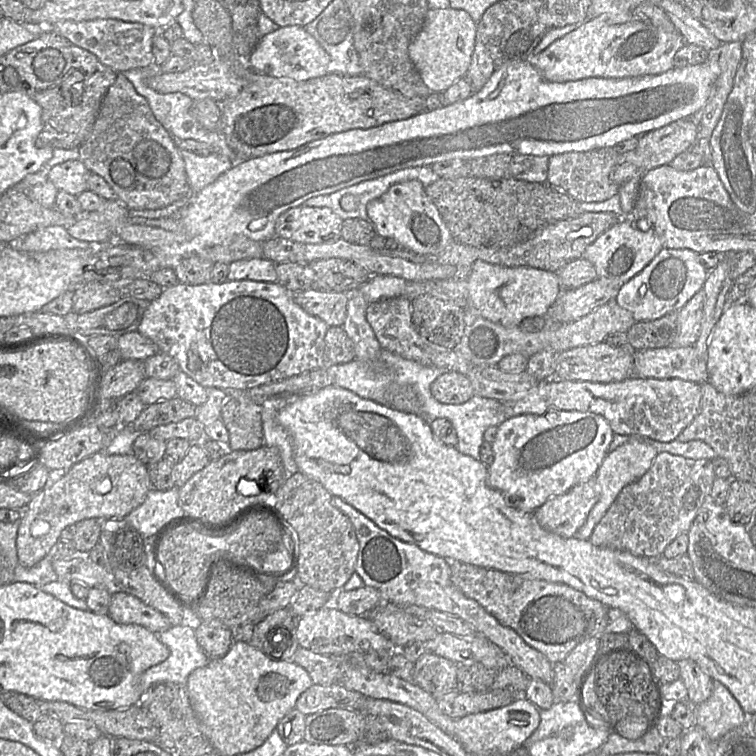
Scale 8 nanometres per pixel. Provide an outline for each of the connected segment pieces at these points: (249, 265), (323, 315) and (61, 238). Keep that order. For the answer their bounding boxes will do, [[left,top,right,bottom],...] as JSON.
[[228,258,278,283],[293,290,349,327],[9,226,89,252]]

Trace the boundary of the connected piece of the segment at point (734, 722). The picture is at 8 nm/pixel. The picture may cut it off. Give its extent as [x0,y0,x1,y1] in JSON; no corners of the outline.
[695,681,749,741]

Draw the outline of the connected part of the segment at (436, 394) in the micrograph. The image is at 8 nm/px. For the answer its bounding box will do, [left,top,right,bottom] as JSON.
[431,371,475,405]

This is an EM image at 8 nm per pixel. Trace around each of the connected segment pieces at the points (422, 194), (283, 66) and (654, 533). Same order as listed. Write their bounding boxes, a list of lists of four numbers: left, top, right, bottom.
[[366,180,453,255],[249,25,331,81],[588,452,715,557]]

